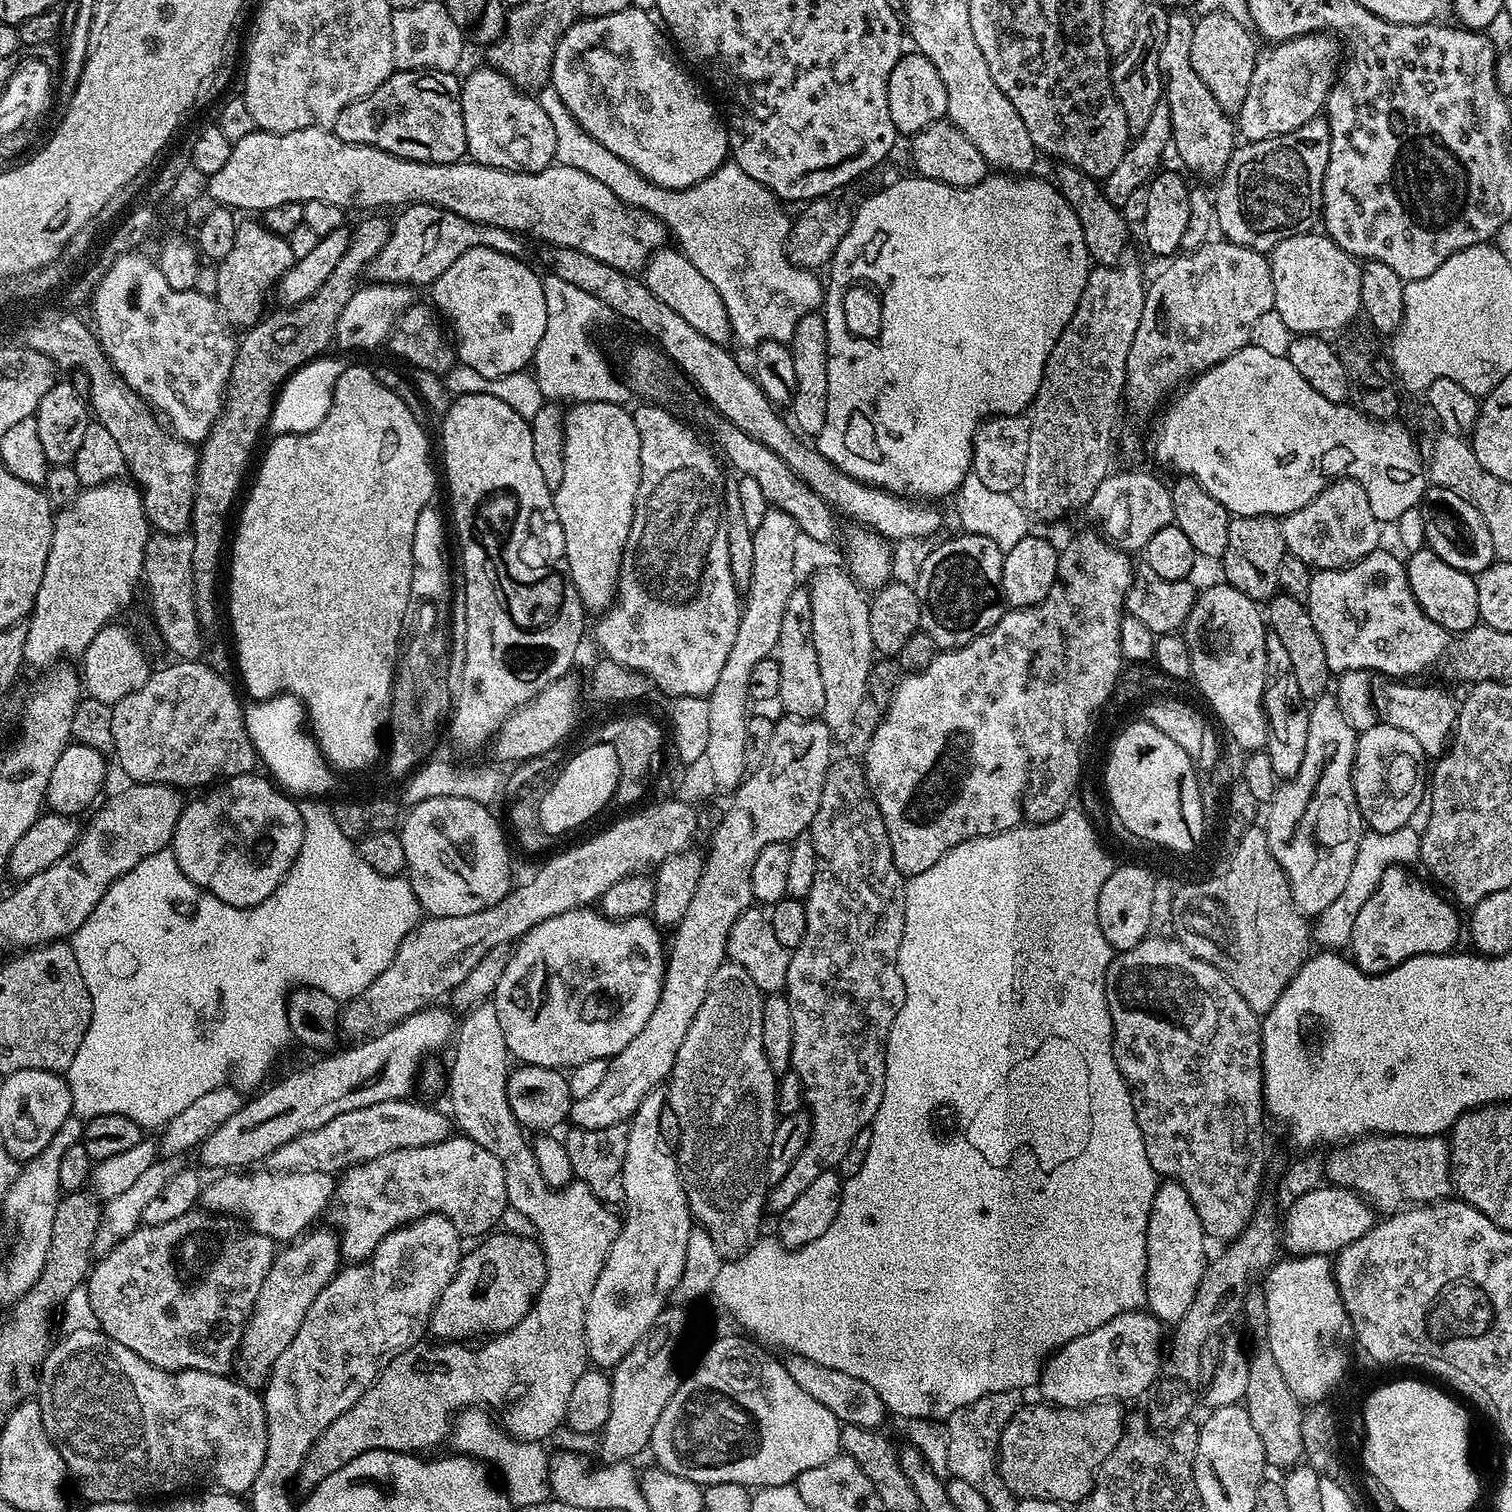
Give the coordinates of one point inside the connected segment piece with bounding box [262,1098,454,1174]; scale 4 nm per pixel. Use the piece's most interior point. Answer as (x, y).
(362, 1134)

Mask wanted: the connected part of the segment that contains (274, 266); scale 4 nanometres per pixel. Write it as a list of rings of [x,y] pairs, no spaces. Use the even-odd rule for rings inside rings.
[[[241,219],[236,226],[234,246],[231,247],[230,254],[226,254],[226,258],[222,258],[215,265],[214,299],[221,312],[226,314],[229,325],[236,327],[237,324],[240,330],[247,330],[253,324],[259,324],[265,315],[264,299],[270,296],[280,277],[286,270],[290,270],[296,261],[283,235],[272,232],[259,219]]]

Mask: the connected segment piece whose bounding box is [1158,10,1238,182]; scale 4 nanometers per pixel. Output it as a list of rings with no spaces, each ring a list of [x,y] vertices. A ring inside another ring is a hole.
[[[1176,10],[1169,15],[1166,26],[1166,42],[1162,42],[1162,50],[1158,54],[1158,66],[1162,77],[1162,96],[1167,101],[1170,108],[1170,118],[1172,119],[1171,143],[1174,150],[1180,155],[1180,160],[1196,176],[1201,176],[1204,180],[1219,181],[1223,176],[1228,164],[1232,161],[1234,153],[1237,151],[1236,140],[1238,132],[1234,127],[1234,120],[1229,113],[1210,94],[1210,90],[1198,74],[1195,73],[1194,66],[1191,65],[1191,47],[1193,45],[1194,30],[1196,29],[1193,17],[1188,17],[1189,13],[1184,10]]]

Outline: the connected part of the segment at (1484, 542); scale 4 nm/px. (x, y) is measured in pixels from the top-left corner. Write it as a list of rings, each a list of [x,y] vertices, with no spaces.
[[[1429,487],[1422,501],[1424,514],[1424,538],[1427,547],[1431,548],[1442,562],[1450,562],[1454,570],[1469,574],[1479,574],[1488,569],[1496,560],[1494,542],[1482,514],[1466,498],[1454,494],[1449,488]]]

